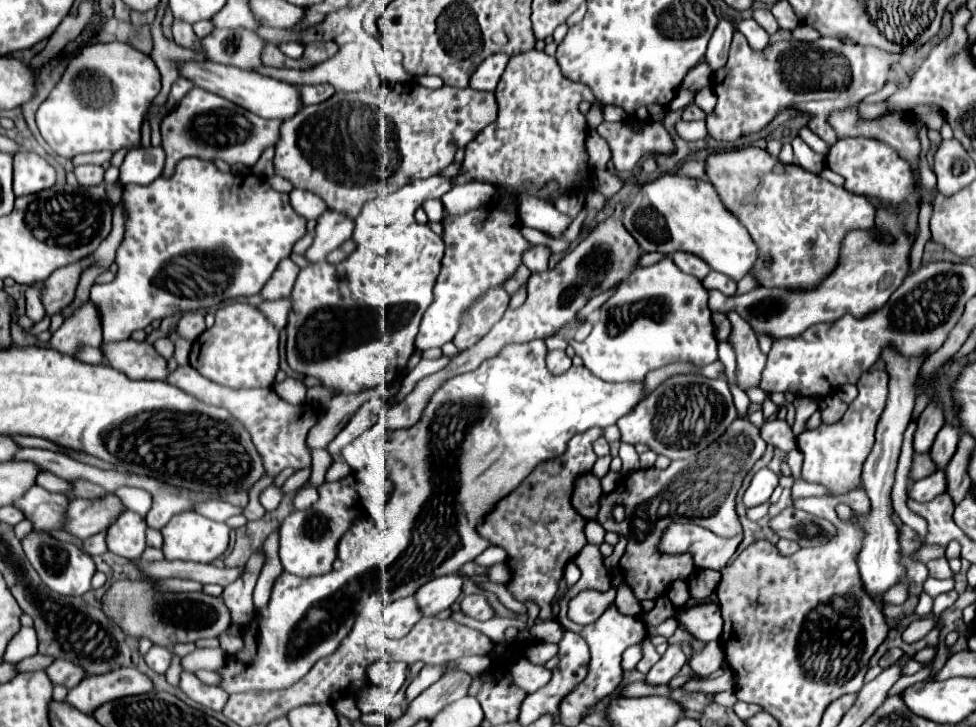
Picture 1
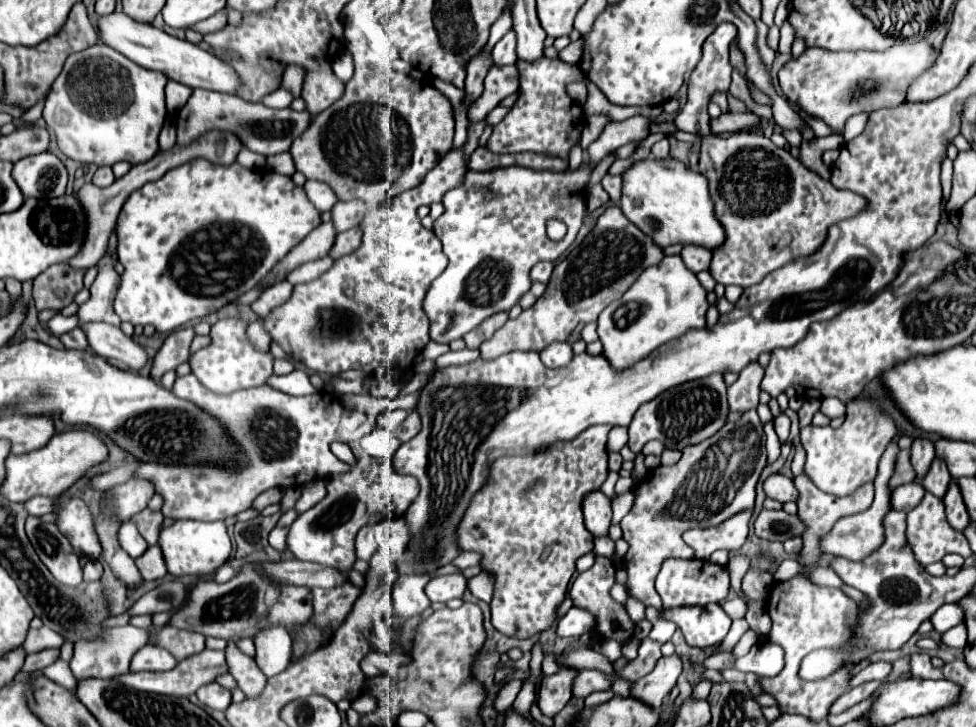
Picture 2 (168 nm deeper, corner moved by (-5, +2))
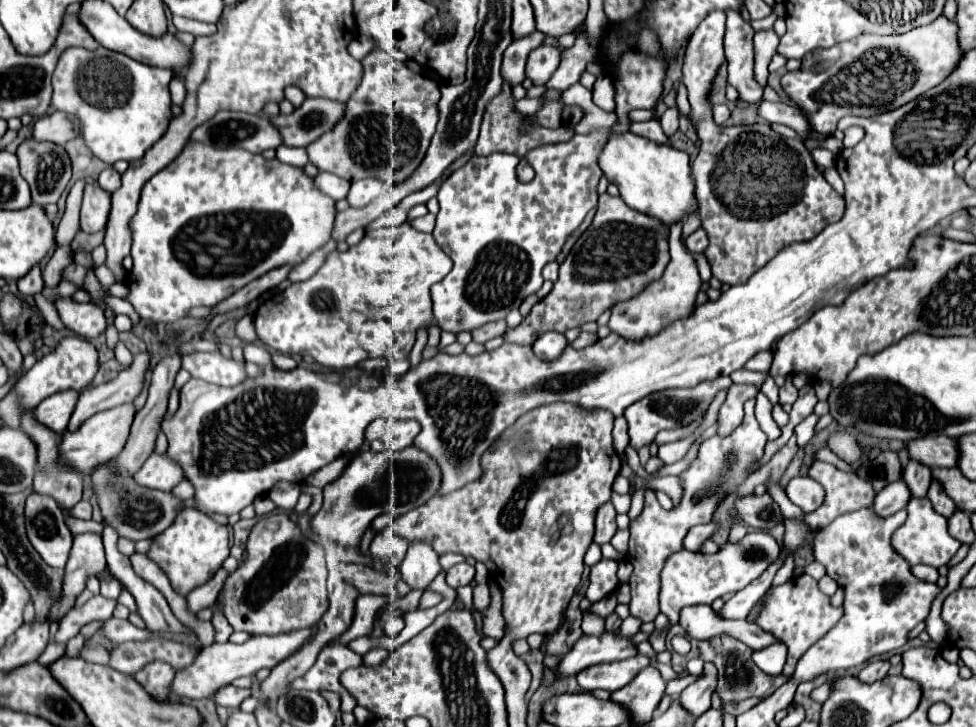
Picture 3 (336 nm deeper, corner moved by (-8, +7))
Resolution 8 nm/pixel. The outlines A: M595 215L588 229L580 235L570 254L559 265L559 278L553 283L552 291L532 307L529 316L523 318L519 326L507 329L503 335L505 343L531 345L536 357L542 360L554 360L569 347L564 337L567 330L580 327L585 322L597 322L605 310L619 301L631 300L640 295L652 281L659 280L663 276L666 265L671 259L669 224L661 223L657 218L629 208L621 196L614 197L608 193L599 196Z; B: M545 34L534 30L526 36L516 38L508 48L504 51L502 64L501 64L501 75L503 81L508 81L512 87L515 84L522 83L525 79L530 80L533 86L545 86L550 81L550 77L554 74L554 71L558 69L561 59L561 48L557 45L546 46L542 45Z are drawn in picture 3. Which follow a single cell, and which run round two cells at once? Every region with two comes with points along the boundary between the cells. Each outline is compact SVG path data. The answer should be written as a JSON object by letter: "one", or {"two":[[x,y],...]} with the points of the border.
{"A":{"two":[[563,334],[553,330],[544,331],[530,344]]},"B":{"two":[[541,45],[534,47],[526,58],[524,66],[526,78]]}}

